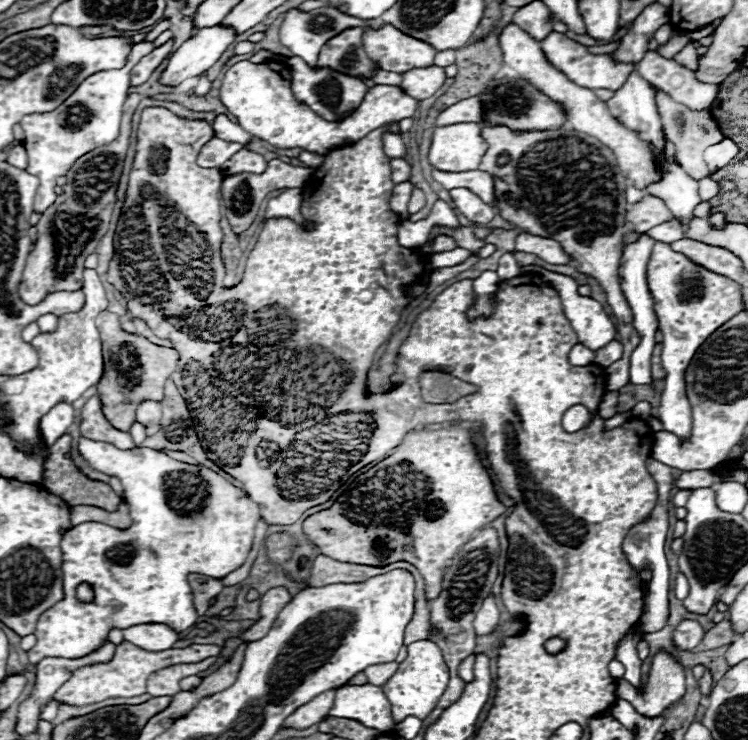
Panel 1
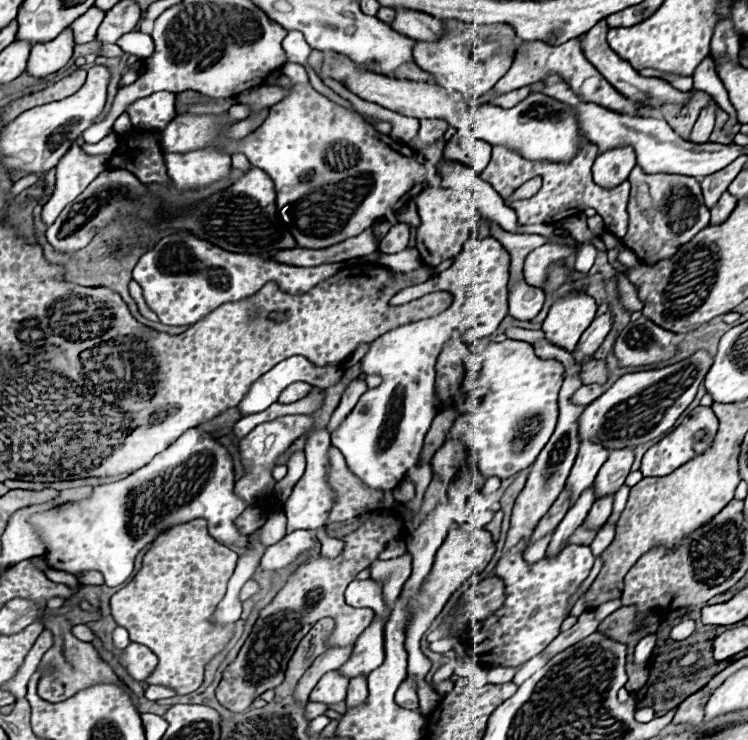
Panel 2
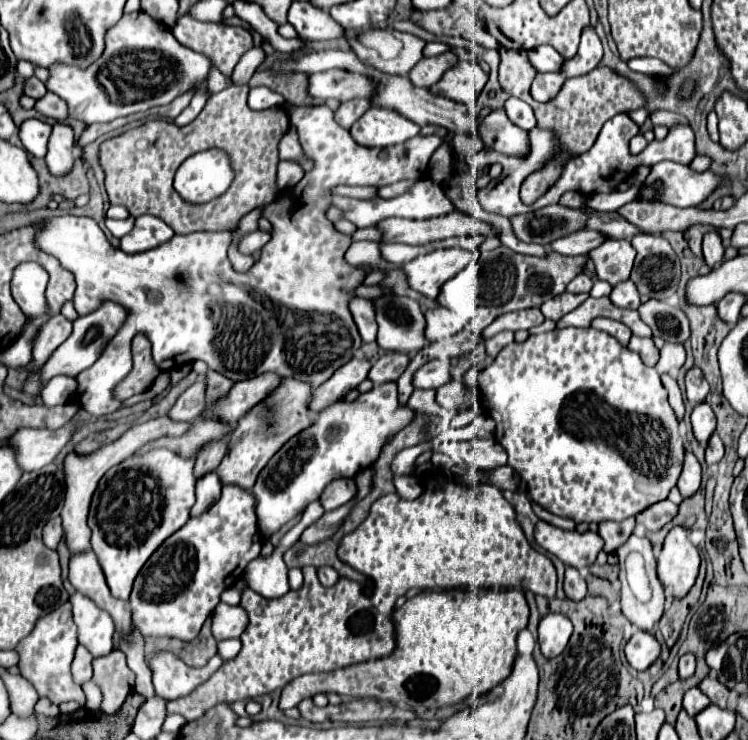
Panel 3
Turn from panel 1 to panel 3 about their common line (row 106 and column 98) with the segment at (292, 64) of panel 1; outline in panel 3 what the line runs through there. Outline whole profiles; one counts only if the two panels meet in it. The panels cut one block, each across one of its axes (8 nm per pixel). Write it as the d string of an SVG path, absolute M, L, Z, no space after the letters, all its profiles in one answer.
M104 302L102 308L98 308L96 312L78 318L74 322L72 334L52 352L52 356L46 360L46 364L38 370L40 380L46 384L50 378L60 376L60 374L62 376L78 376L82 370L92 366L98 360L98 356L102 354L102 350L106 348L108 340L112 340L112 336L118 332L124 318L126 318L126 310L120 308L118 304L112 304L112 302Z

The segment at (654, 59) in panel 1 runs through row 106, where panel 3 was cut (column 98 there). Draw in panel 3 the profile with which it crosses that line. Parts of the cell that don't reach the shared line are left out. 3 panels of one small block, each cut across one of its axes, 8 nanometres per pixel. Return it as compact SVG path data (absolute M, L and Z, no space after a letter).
M90 680L90 682L86 682L86 684L82 686L82 690L84 690L84 694L86 694L86 708L98 710L98 708L100 708L100 702L102 702L102 692L100 692L100 688Z

